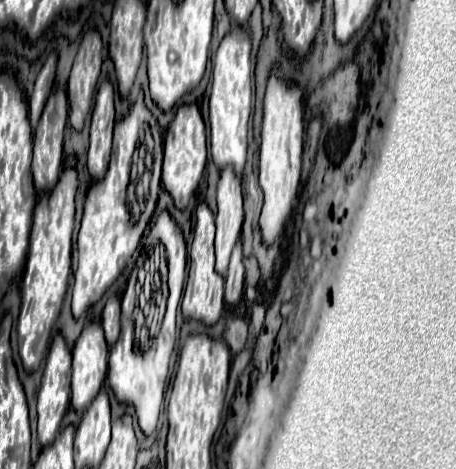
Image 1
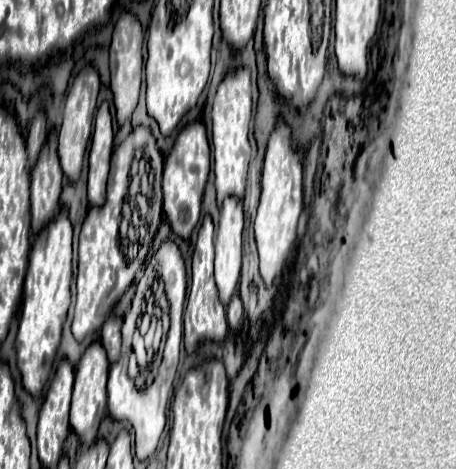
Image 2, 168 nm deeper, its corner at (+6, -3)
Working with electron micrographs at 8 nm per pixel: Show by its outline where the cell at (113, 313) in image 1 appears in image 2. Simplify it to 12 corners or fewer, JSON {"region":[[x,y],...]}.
{"region":[[112,315],[102,327],[108,361],[120,359],[120,319]]}

